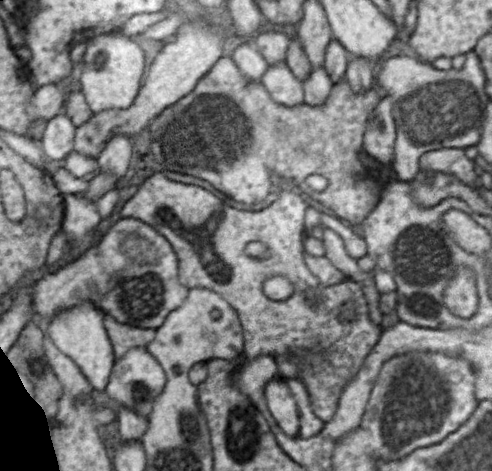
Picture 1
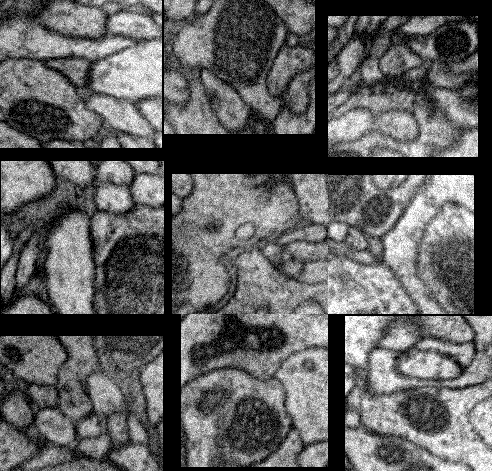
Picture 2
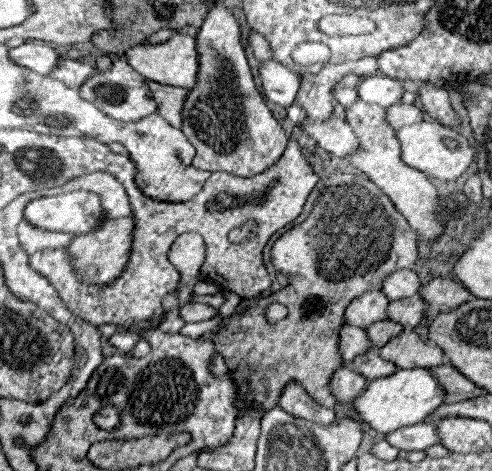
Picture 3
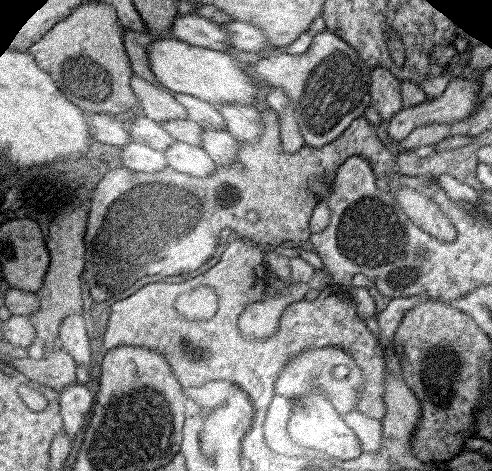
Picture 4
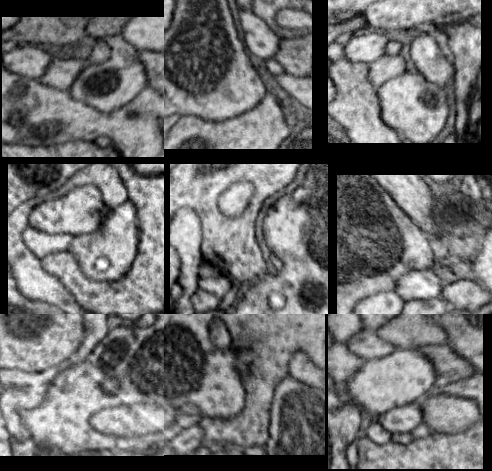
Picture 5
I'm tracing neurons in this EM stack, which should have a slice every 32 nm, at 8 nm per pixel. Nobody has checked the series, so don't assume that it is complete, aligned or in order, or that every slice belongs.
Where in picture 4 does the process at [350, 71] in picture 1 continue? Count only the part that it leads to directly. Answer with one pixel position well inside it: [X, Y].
[245, 122]

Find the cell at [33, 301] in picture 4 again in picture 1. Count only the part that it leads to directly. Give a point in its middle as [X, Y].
[77, 108]

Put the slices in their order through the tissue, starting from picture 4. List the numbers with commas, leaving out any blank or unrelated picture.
4, 5, 3, 2, 1

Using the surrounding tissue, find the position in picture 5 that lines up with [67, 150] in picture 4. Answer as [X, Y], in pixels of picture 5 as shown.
[481, 257]

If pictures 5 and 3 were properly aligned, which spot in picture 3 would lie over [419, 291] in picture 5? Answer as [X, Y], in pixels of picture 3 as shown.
[397, 290]

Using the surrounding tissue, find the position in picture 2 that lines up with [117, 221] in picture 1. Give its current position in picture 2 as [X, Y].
[156, 432]

